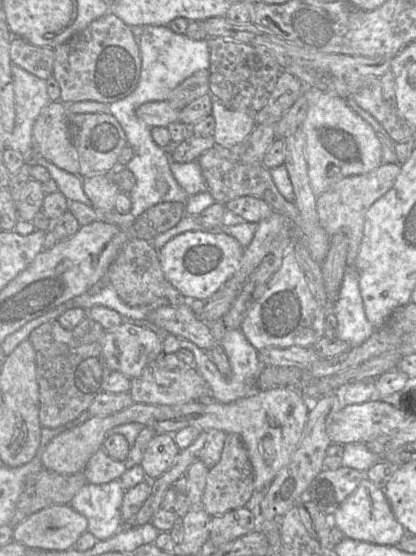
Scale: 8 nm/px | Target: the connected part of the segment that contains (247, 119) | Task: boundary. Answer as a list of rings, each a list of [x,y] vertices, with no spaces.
[[[212,98],[212,114],[215,120],[213,138],[216,144],[229,147],[241,144],[256,127],[255,115],[226,108]]]

